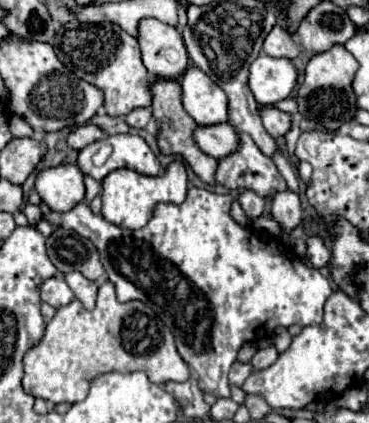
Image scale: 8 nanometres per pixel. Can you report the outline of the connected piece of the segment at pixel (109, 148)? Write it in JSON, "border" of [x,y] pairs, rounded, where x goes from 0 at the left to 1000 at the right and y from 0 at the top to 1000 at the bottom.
{"border":[[[339,314],[339,319],[306,319],[306,324],[279,324],[247,343],[236,343],[230,352],[214,357],[214,376],[209,376],[209,395],[230,409],[230,414],[247,414],[252,423],[263,428],[279,428],[285,414],[295,414],[301,404],[312,400],[360,400],[382,414],[404,414],[404,418],[420,418],[436,409],[436,385],[425,376],[425,366],[409,357],[409,348],[388,333],[388,324],[377,319],[355,319],[355,314]]]}

